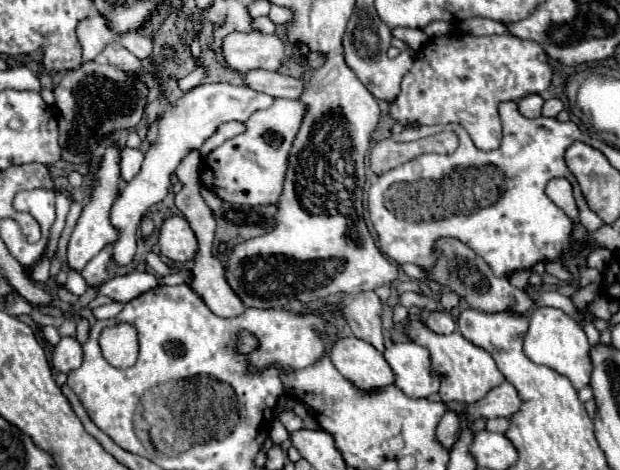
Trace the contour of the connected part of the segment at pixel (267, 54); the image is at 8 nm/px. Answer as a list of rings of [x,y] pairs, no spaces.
[[[232,32],[222,42],[222,58],[226,68],[240,74],[256,68],[278,70],[288,54],[288,46],[274,34]]]

